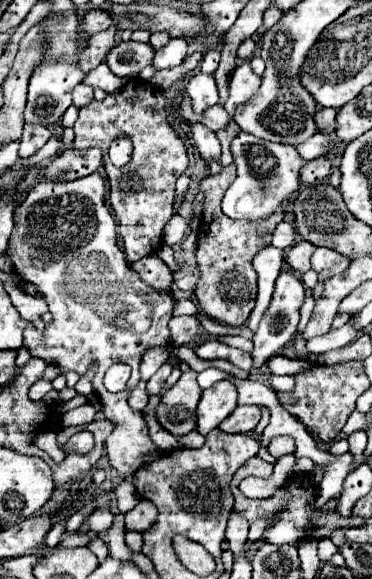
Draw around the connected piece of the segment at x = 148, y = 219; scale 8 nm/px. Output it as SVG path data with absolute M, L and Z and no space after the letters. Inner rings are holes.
M140 78L132 80L122 88L120 94L110 94L102 102L92 100L80 108L73 130L74 148L102 148L104 168L110 184L108 200L118 218L126 260L134 264L136 260L158 252L162 246L162 228L172 218L176 178L188 168L186 146L166 122L166 98L162 92ZM118 134L128 134L134 144L132 160L122 168L116 168L108 158L108 146Z

